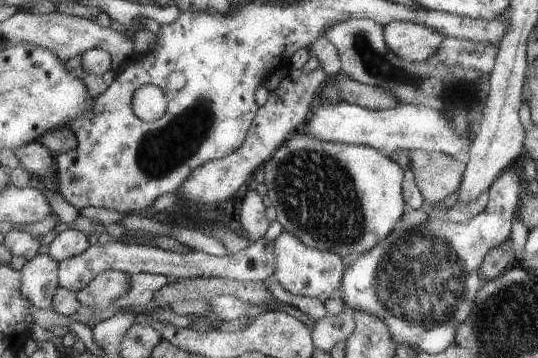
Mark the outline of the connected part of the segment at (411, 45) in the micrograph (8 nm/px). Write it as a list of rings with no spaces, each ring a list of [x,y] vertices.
[[[397,21],[385,25],[384,42],[402,60],[406,62],[423,62],[429,59],[446,38],[440,30],[422,26],[416,22]]]

